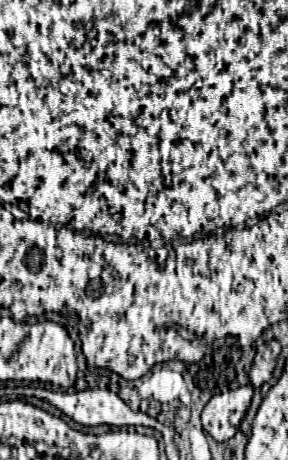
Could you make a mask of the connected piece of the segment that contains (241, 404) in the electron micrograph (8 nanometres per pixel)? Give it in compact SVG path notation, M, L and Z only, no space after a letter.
M240 386L236 390L212 396L212 400L202 410L202 426L216 440L230 440L240 426L240 418L246 414L252 400L252 386Z

